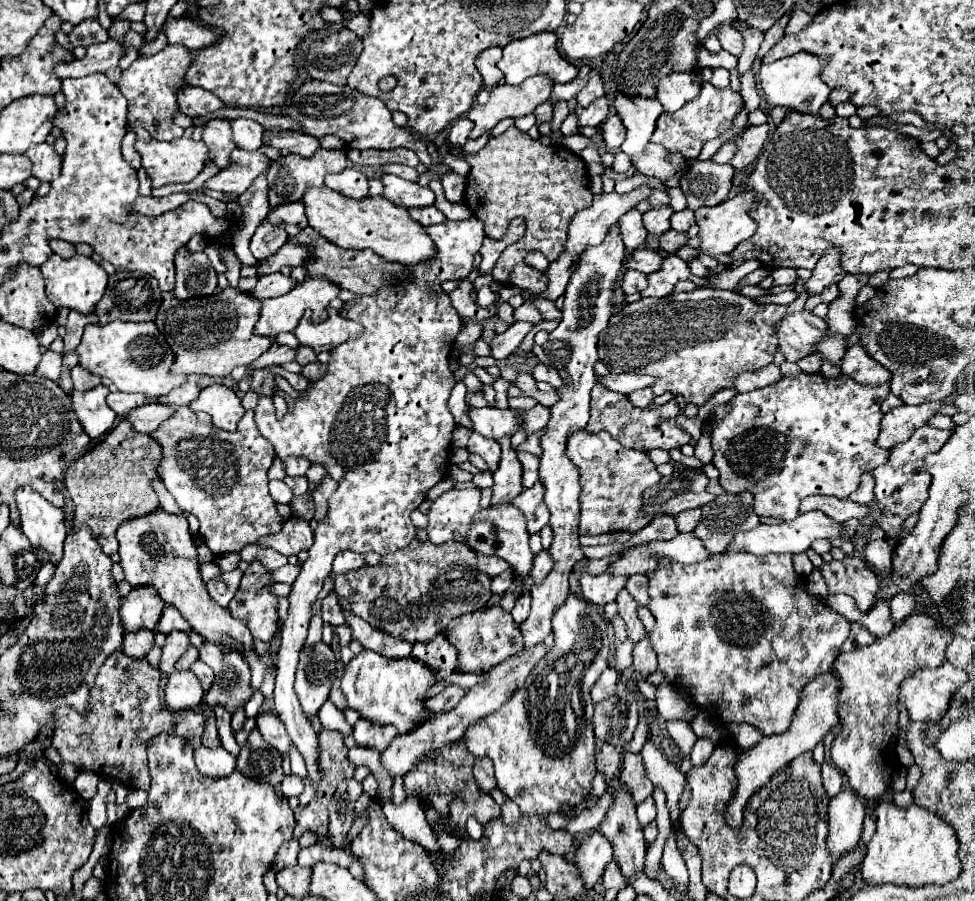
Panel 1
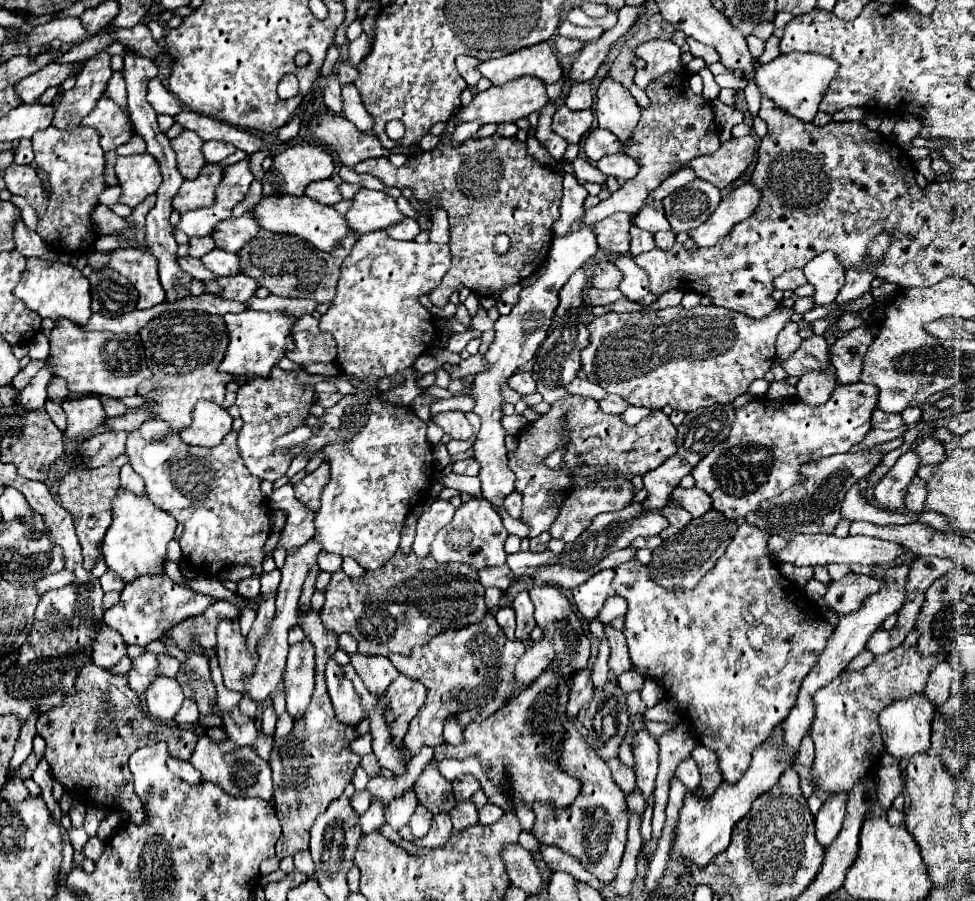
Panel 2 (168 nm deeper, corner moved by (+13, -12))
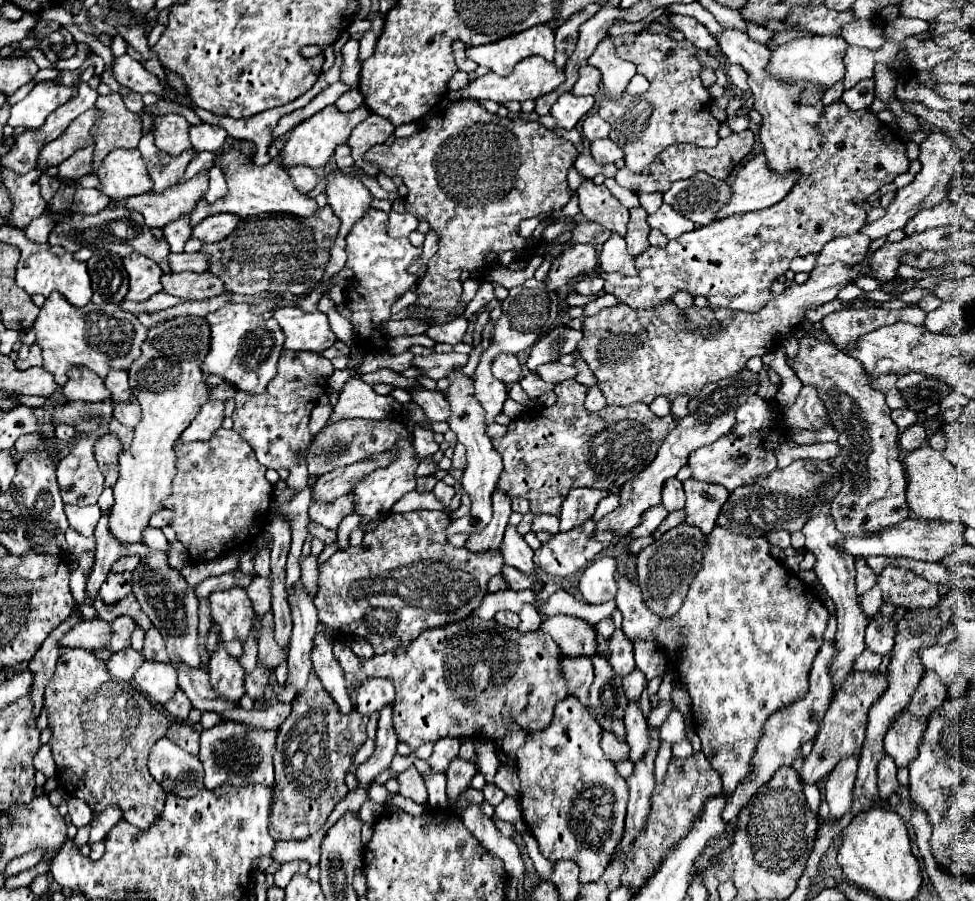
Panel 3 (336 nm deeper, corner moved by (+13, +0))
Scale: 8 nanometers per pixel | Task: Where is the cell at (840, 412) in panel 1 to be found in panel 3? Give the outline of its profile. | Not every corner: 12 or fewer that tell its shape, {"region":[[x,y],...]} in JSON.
{"region":[[753,395],[727,435],[689,455],[693,477],[733,491],[777,467],[761,445],[781,419]]}

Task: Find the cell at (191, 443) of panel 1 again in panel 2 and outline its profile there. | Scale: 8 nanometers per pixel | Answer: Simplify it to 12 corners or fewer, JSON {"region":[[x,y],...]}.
{"region":[[145,421],[127,439],[147,497],[197,573],[257,567],[271,533],[237,431],[193,447]]}

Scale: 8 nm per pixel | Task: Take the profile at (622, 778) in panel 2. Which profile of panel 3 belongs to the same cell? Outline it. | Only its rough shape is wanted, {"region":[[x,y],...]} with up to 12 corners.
{"region":[[603,731],[601,749],[611,761],[629,757],[629,745]]}

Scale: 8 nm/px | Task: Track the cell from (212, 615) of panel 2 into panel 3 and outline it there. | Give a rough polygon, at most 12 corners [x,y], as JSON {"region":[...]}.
{"region":[[247,589],[213,593],[211,617],[225,643],[245,643],[255,611]]}

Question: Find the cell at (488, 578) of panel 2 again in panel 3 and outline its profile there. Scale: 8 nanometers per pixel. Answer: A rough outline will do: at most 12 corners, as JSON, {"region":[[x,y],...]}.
{"region":[[503,565],[503,577],[511,589],[531,589],[535,579],[515,567]]}

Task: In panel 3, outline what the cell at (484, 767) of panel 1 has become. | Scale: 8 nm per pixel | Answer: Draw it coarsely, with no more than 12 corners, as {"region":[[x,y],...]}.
{"region":[[463,759],[451,761],[447,775],[447,799],[455,809],[469,787],[477,767]]}

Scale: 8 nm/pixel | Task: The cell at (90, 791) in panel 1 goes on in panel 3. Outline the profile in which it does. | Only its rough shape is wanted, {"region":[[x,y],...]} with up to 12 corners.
{"region":[[69,799],[69,817],[75,827],[89,825],[91,809],[81,799]]}

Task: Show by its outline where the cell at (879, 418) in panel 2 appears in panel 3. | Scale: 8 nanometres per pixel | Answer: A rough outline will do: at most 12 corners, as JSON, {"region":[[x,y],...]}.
{"region":[[895,409],[893,421],[901,431],[913,425],[917,415],[911,409]]}

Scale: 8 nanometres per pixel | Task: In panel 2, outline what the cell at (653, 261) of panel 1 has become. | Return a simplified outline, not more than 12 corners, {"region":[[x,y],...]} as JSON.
{"region":[[615,263],[595,265],[591,285],[615,289],[621,279]]}

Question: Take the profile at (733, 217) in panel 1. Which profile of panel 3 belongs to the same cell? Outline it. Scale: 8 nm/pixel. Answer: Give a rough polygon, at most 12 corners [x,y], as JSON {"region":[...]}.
{"region":[[759,153],[737,173],[733,197],[717,213],[731,217],[773,207],[799,171],[779,175]]}

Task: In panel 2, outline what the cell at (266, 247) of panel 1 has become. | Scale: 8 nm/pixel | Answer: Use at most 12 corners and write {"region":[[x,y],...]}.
{"region":[[213,249],[201,261],[215,275],[237,275],[239,253]]}

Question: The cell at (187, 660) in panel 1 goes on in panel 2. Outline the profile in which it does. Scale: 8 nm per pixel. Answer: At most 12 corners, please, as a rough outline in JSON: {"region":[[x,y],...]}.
{"region":[[157,655],[157,675],[175,677],[179,661],[171,655]]}

